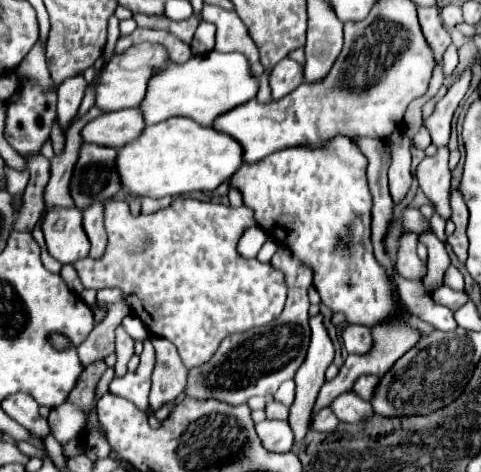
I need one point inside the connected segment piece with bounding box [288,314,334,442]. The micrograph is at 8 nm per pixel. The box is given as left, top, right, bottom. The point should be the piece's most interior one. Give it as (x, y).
(310, 376)

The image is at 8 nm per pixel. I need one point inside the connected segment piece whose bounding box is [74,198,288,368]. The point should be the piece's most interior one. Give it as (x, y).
(182, 275)

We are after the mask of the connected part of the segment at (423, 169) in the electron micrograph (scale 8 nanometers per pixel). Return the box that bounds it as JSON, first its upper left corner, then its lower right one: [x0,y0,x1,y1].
[416,146,450,220]

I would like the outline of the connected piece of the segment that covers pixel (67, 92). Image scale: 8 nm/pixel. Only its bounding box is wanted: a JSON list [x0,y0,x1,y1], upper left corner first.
[56,74,88,128]

